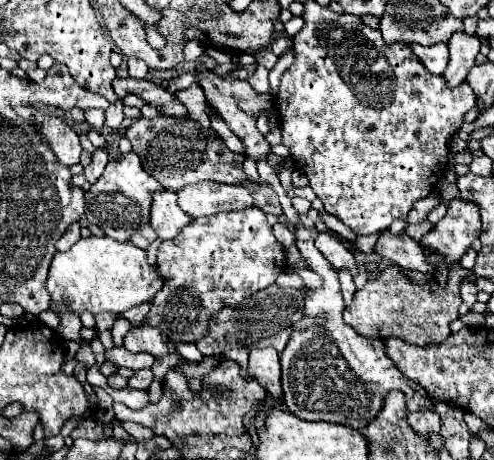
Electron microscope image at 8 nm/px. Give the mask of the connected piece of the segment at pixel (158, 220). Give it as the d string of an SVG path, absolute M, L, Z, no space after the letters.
M158 190L152 194L152 216L150 226L156 230L160 240L174 238L184 226L188 226L192 218L180 210L176 204L176 194L170 190Z

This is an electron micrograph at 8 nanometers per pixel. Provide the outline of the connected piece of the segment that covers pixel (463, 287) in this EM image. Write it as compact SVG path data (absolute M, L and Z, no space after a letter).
M472 280L460 282L460 296L468 308L472 308L472 304L476 302L476 294L478 294L478 288L476 284L472 284Z

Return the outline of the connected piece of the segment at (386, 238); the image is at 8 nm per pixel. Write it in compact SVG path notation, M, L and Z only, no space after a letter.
M382 230L380 238L376 240L374 248L372 248L378 256L390 260L392 264L400 266L400 268L408 268L408 270L420 270L420 272L430 272L434 268L436 262L440 262L440 258L436 258L436 254L430 256L430 262L426 260L424 248L412 240L408 234L390 234L390 230Z

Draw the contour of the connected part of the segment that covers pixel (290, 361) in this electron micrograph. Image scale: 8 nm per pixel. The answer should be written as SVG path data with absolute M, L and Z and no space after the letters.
M300 222L294 226L294 234L302 262L308 270L316 272L324 280L320 288L300 288L304 292L302 310L304 316L322 318L324 324L310 326L308 330L294 330L284 352L280 354L282 400L286 404L286 410L302 420L326 420L362 430L368 422L376 418L382 406L382 398L390 390L402 390L406 394L406 404L410 412L420 408L434 408L432 398L424 392L424 388L408 380L386 356L382 340L358 336L348 324L344 324L344 300L340 296L338 272L314 246L318 232L304 228L304 224Z

